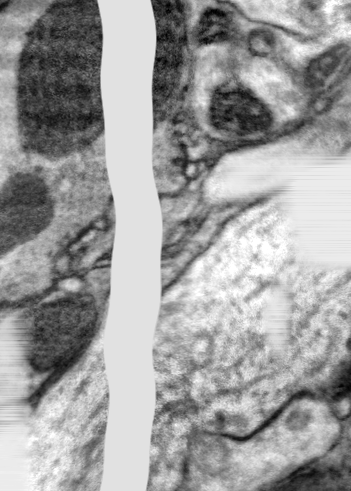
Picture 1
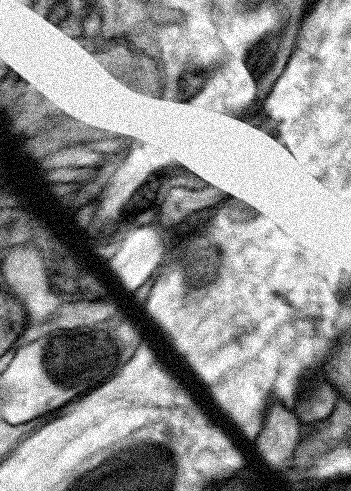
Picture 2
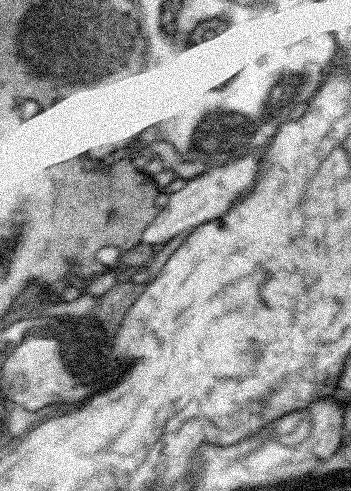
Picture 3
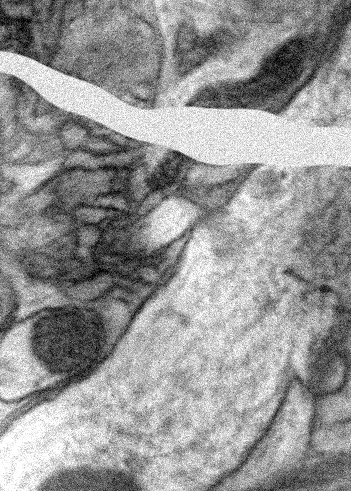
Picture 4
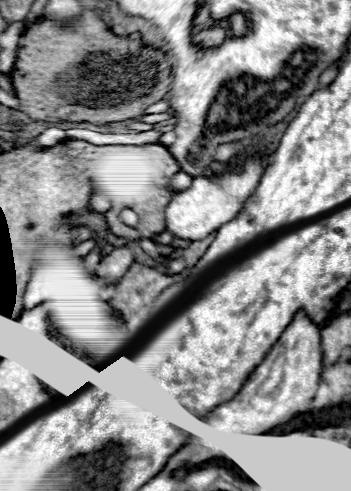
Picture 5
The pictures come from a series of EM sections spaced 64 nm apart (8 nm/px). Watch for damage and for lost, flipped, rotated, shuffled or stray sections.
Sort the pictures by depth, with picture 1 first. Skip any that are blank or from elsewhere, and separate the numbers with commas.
1, 3, 5, 4, 2

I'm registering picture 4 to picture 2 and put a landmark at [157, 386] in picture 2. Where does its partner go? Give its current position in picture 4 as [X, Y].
[122, 406]

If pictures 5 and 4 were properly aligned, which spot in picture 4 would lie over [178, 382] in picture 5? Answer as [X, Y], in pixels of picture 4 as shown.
[181, 459]

